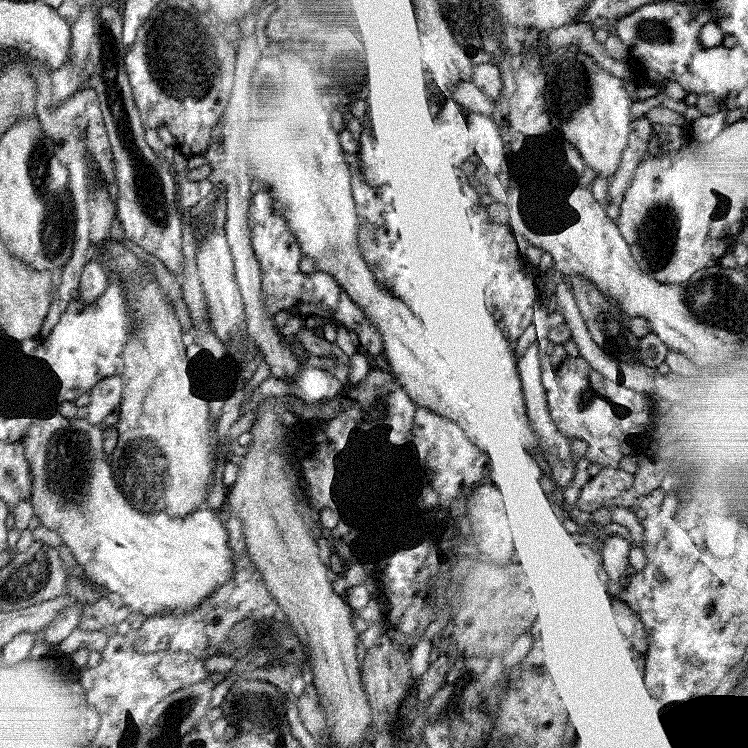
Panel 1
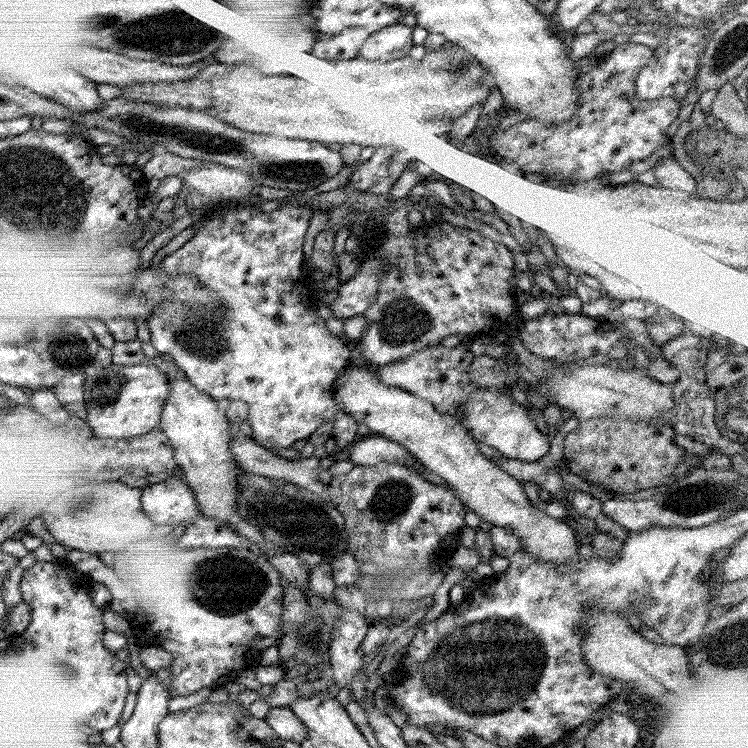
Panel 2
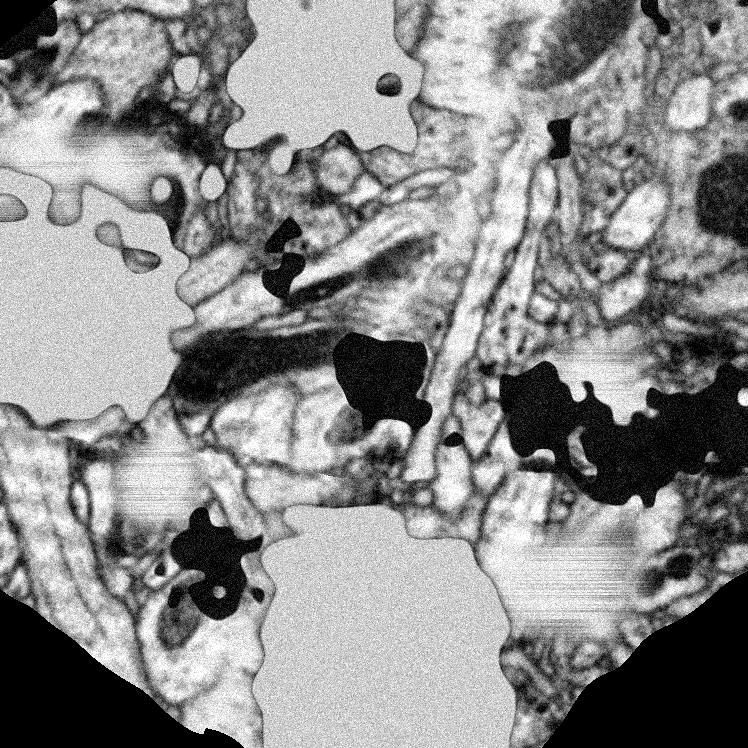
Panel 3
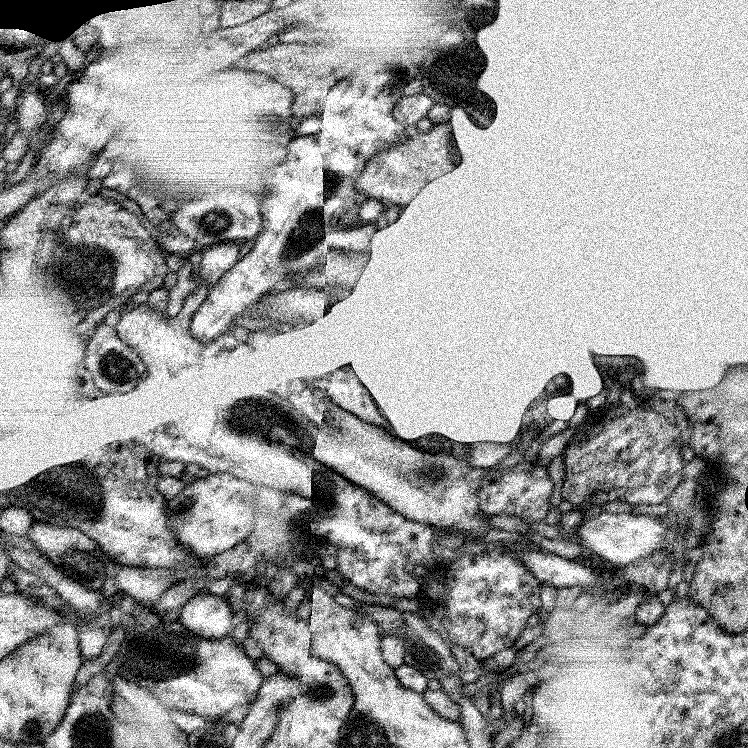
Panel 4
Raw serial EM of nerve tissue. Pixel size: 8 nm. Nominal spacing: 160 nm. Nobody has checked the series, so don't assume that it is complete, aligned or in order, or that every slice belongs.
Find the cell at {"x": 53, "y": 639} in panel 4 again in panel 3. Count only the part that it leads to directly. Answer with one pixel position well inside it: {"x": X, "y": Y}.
{"x": 233, "y": 729}

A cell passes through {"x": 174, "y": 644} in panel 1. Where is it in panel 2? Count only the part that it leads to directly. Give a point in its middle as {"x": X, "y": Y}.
{"x": 615, "y": 129}

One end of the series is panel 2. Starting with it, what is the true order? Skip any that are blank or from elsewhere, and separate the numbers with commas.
2, 1, 4, 3

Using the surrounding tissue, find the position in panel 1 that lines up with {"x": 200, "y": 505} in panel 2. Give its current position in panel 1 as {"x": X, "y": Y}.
{"x": 580, "y": 200}

